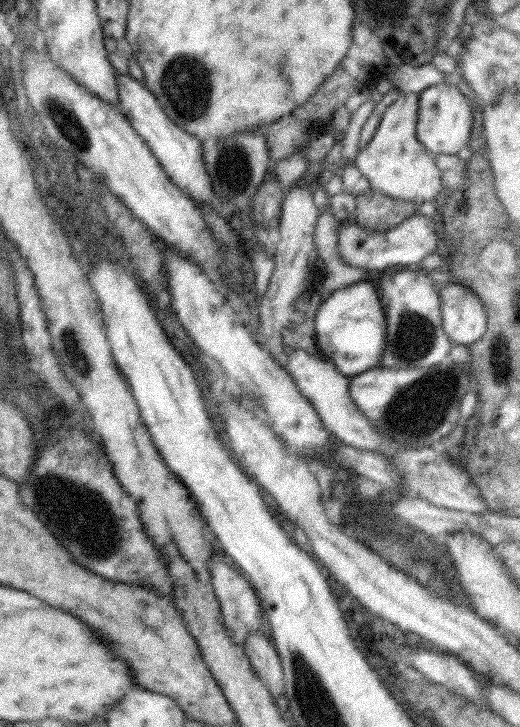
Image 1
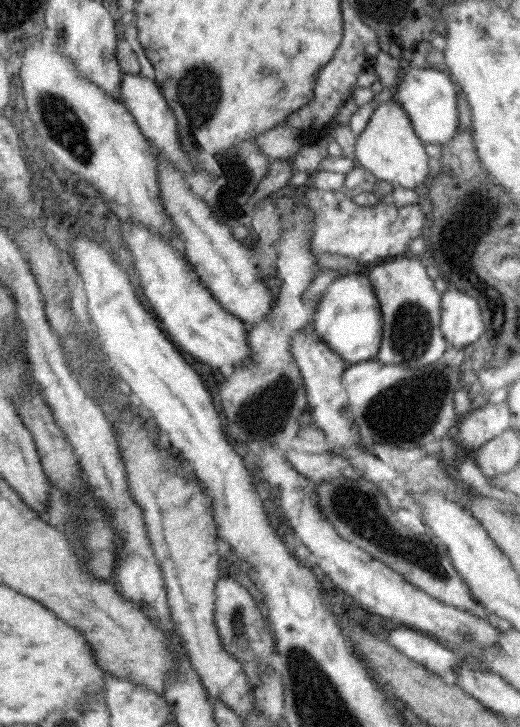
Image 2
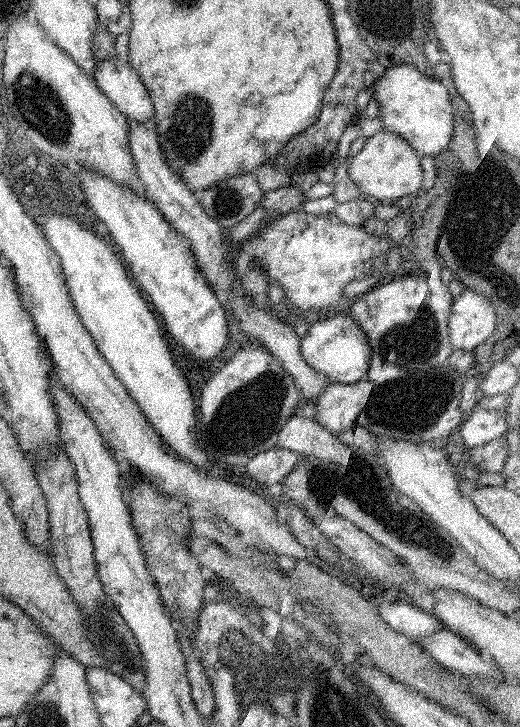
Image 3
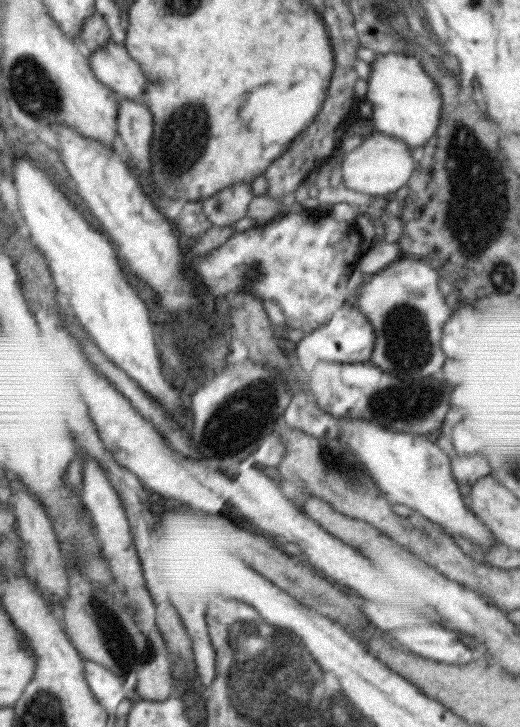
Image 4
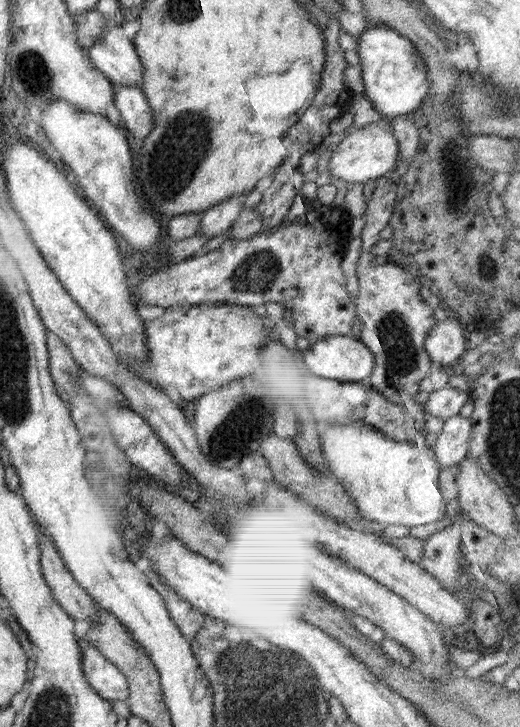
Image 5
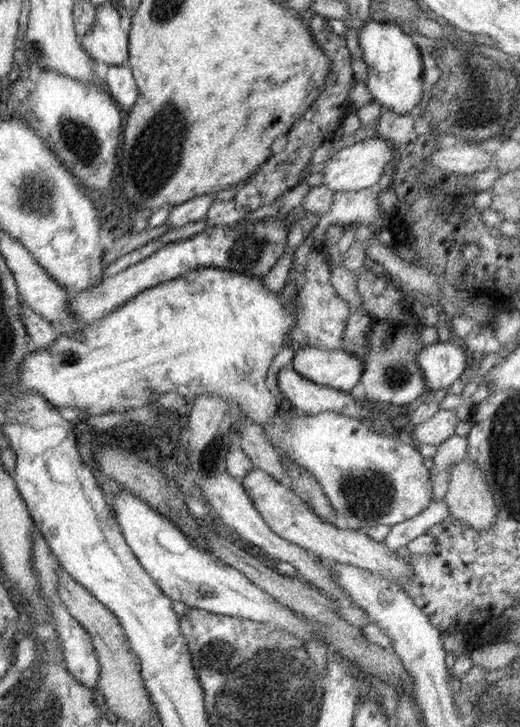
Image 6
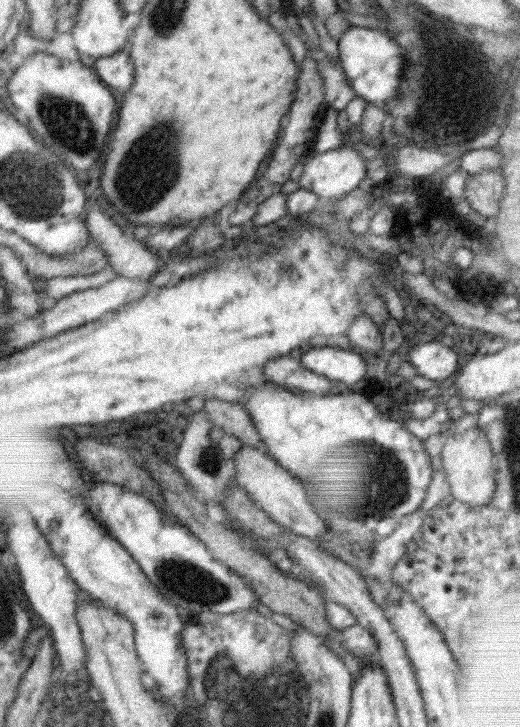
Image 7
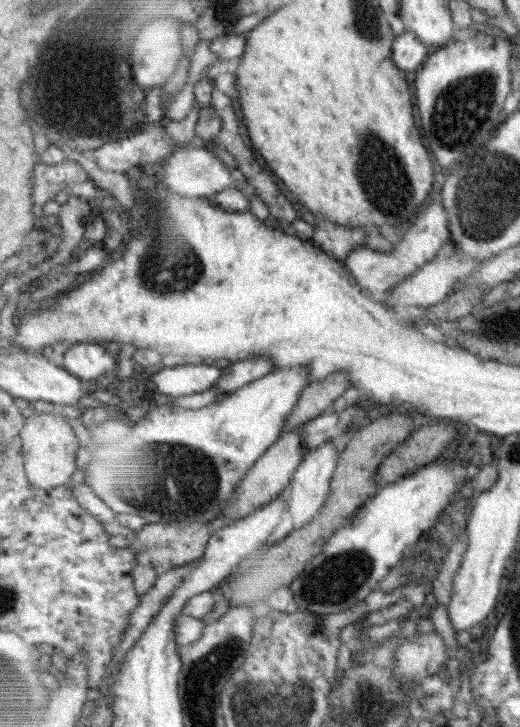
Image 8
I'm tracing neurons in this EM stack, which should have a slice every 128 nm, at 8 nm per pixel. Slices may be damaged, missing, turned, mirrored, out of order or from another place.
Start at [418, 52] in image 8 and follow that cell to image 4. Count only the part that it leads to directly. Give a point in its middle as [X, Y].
[135, 127]

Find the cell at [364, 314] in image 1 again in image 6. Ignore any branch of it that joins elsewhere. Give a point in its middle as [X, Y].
[337, 370]

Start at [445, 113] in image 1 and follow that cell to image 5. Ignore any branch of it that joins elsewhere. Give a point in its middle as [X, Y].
[395, 78]

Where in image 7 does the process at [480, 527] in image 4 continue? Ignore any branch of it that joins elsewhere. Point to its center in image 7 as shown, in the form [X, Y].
[362, 464]

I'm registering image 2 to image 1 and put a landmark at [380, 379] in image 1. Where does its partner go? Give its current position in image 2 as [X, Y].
[379, 373]

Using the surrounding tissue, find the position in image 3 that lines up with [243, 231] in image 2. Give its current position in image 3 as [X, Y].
[236, 231]

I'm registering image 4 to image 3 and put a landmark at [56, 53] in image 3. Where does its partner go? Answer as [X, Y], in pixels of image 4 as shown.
[56, 51]

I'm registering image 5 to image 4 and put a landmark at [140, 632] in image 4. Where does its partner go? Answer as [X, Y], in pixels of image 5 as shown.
[149, 632]

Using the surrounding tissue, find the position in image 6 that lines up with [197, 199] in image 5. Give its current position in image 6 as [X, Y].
[189, 179]

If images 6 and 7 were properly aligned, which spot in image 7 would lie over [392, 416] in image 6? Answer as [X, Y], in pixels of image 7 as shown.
[398, 404]

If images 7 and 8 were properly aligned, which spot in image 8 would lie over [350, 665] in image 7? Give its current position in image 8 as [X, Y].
[174, 650]

